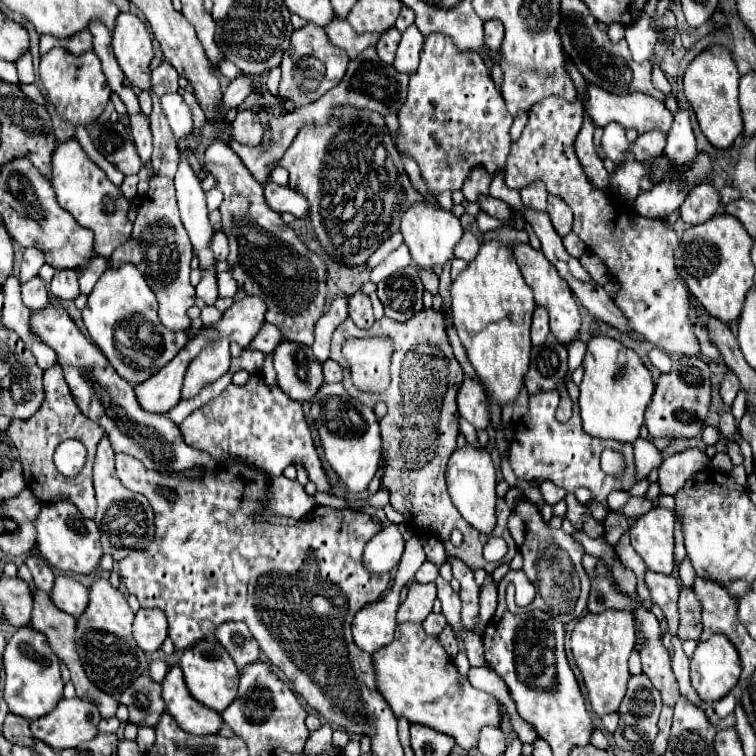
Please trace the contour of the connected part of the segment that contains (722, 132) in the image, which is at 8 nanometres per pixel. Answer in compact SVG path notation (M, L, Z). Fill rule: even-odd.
M717 45L697 55L685 71L683 91L695 109L703 135L715 149L729 149L733 141L743 133L743 117L739 113L739 71L731 57L731 51Z

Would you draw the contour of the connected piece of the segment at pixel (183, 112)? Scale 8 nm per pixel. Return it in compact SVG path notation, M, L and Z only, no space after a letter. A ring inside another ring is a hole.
M171 93L171 95L163 95L161 97L163 103L163 111L165 117L171 125L173 135L179 139L183 135L187 135L187 131L193 131L193 117L191 117L191 109L187 107L187 103L183 101L183 97L179 93Z

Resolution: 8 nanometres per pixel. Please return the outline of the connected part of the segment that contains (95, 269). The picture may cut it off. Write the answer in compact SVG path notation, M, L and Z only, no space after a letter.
M95 257L87 267L83 267L83 271L79 271L79 283L81 283L81 293L89 295L93 291L93 285L97 283L99 275L107 269L107 259L103 257Z

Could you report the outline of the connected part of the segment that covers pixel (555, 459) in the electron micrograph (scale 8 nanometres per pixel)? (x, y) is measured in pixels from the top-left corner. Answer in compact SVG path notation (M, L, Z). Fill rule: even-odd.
M569 379L567 381L567 391L573 399L573 415L567 423L555 421L555 409L559 405L559 391L539 391L539 395L529 395L529 411L523 415L521 423L517 425L517 431L511 441L509 449L509 461L519 479L533 479L533 481L553 481L556 486L565 487L569 493L565 497L567 501L567 519L573 523L575 529L583 529L581 515L591 513L587 505L581 505L573 491L579 487L587 487L593 493L593 499L601 501L605 505L605 497L611 491L617 489L629 489L635 485L635 467L633 467L633 447L629 443L617 443L617 441L603 441L587 435L581 427L581 417L579 417L579 387ZM603 449L613 449L623 453L625 459L625 473L623 477L613 477L603 473L599 465L599 457Z

